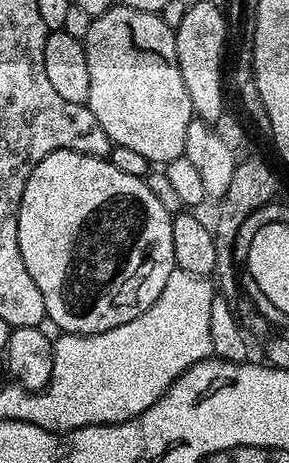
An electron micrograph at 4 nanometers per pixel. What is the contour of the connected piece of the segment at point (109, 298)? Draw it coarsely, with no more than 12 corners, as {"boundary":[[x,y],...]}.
{"boundary":[[57,150],[20,256],[68,334],[136,320],[176,269],[149,181]]}

